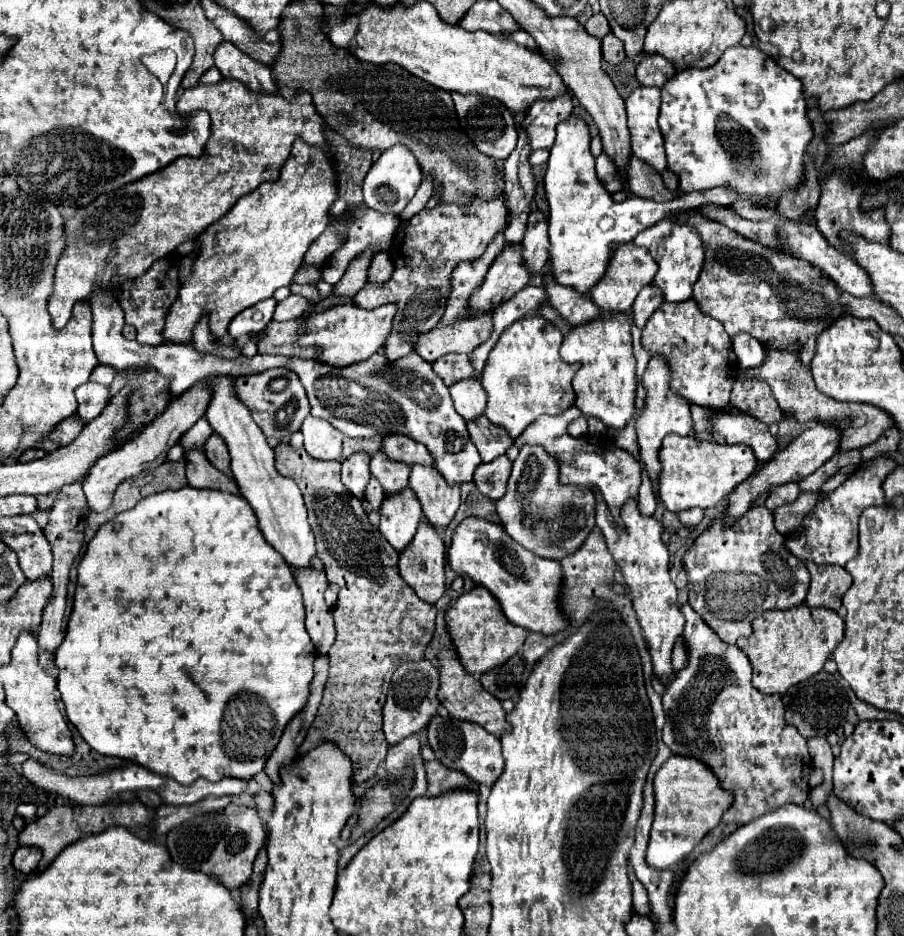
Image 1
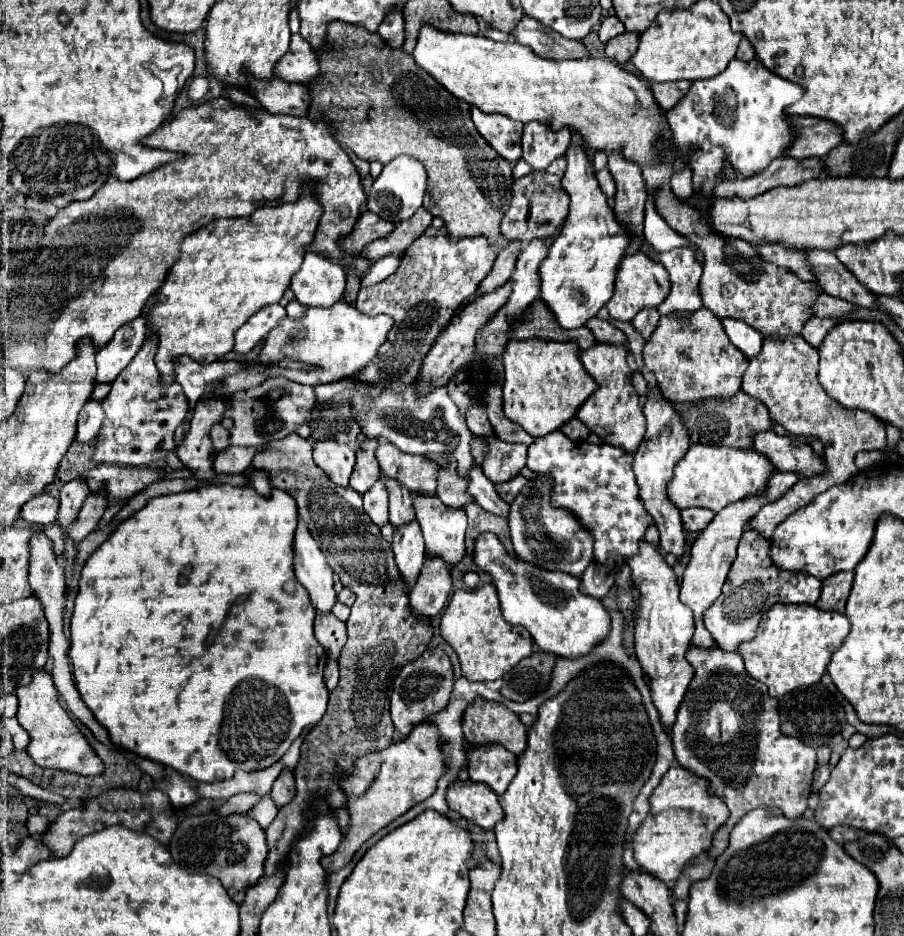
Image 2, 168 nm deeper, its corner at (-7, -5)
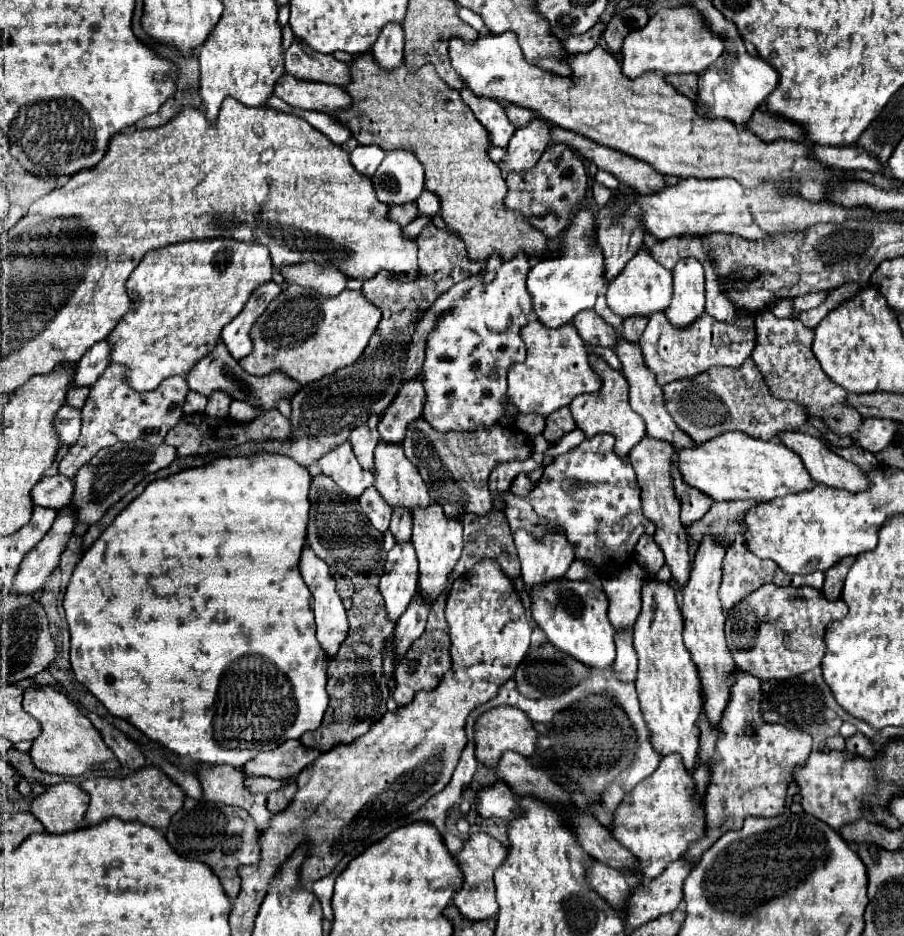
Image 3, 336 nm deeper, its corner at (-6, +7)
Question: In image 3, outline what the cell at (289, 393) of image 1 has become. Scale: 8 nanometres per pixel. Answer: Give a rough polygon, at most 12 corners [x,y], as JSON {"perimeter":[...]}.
{"perimeter":[[222,340],[190,370],[206,398],[222,390],[258,414],[298,388],[284,372],[252,376]]}

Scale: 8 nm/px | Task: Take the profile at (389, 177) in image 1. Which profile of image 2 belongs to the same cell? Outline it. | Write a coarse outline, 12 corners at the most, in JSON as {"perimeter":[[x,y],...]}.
{"perimeter":[[401,154],[373,182],[367,208],[401,222],[421,208],[427,172]]}

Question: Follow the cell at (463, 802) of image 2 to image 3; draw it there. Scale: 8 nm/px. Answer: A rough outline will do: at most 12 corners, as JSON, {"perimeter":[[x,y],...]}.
{"perimeter":[[504,782],[476,792],[480,816],[512,820],[520,814]]}

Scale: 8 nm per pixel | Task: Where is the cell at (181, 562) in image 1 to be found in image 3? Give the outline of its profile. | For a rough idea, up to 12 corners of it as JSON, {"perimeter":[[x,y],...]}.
{"perimeter":[[310,472],[154,480],[66,588],[70,662],[178,756],[320,726]]}

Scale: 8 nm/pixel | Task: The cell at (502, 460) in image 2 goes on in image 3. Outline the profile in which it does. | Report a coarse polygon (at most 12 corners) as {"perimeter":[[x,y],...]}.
{"perimeter":[[510,460],[498,464],[490,474],[490,492],[494,506],[502,510],[500,492],[520,472],[540,468],[540,462]]}

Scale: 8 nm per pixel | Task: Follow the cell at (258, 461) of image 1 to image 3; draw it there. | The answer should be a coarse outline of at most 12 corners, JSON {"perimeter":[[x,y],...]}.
{"perimeter":[[308,544],[300,574],[314,596],[316,638],[336,656],[348,620],[330,568]]}

